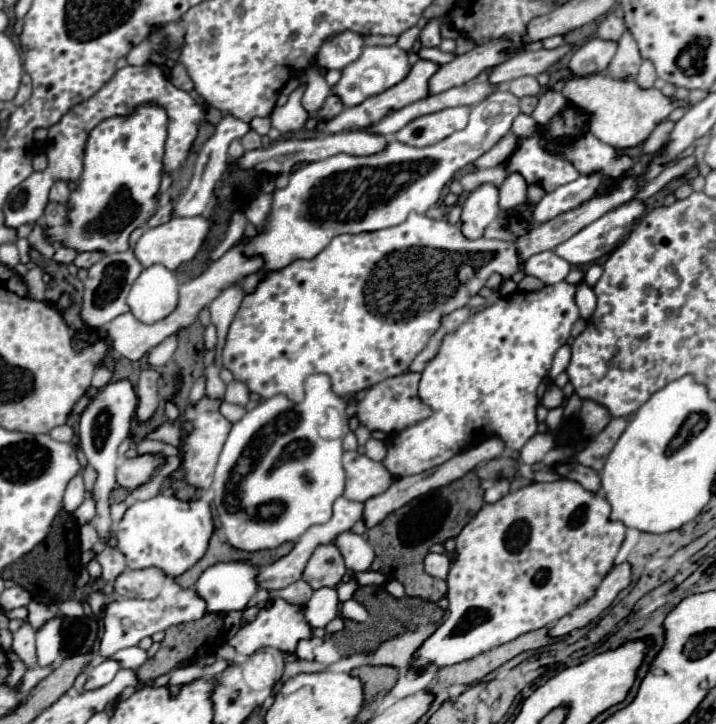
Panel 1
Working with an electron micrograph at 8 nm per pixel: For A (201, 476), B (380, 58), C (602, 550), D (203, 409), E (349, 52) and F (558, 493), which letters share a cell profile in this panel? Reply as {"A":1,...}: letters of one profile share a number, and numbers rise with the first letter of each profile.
{"A":1,"B":2,"C":3,"D":1,"E":4,"F":3}

